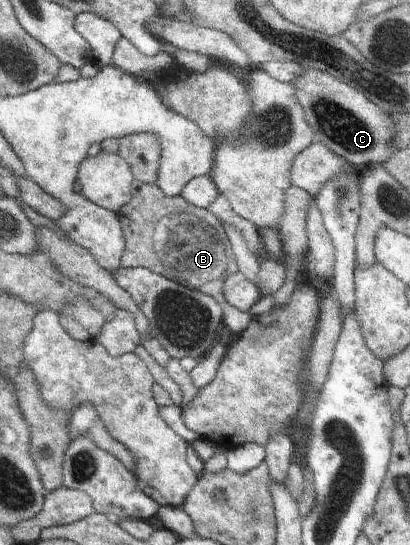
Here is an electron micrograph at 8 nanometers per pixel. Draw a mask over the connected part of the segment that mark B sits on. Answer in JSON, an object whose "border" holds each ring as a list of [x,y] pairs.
{"border":[[[132,180],[130,193],[132,201],[116,212],[125,239],[121,267],[148,268],[174,283],[213,297],[222,308],[223,325],[233,335],[242,333],[250,325],[252,315],[232,307],[223,294],[226,279],[239,272],[223,223],[207,208],[196,207],[181,195],[164,195],[156,184]]]}

